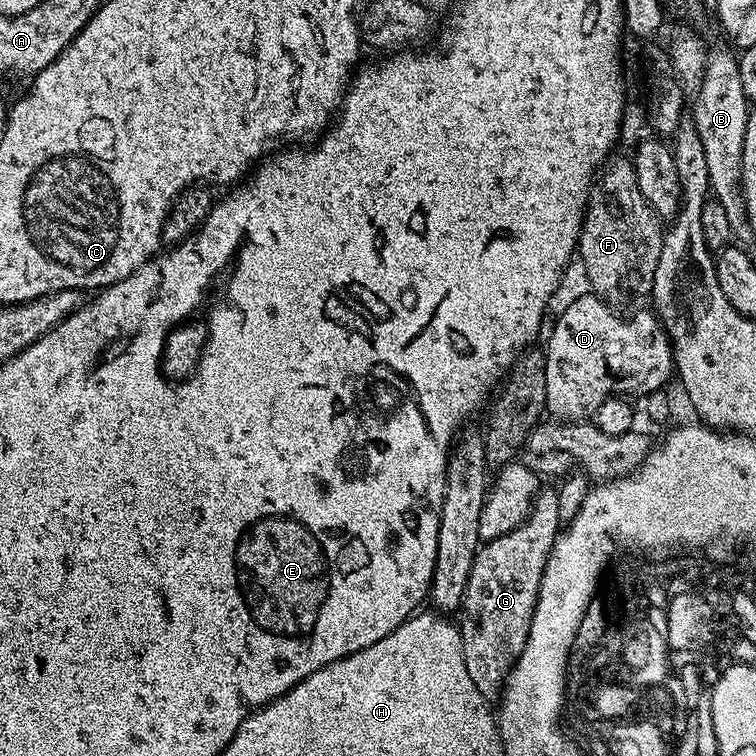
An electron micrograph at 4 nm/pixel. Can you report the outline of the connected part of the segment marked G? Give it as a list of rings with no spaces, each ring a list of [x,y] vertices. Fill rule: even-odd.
[[[544,486],[536,494],[532,513],[520,525],[481,543],[476,550],[463,602],[458,609],[458,627],[466,670],[478,692],[487,700],[503,691],[517,655],[525,648],[533,611],[540,597],[544,567],[561,528],[558,491],[555,487]]]

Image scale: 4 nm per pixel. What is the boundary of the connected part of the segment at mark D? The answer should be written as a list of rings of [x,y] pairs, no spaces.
[[[591,294],[588,296],[584,296],[582,298],[578,298],[578,300],[576,302],[574,302],[574,304],[572,306],[566,307],[566,310],[564,313],[557,315],[555,317],[554,322],[556,322],[556,329],[554,329],[553,332],[549,334],[548,348],[546,347],[546,355],[548,358],[548,402],[547,402],[546,408],[549,413],[553,412],[553,414],[556,415],[553,417],[555,417],[555,419],[557,421],[562,422],[562,421],[565,421],[567,418],[575,418],[577,421],[580,421],[580,422],[587,421],[589,418],[595,417],[596,411],[598,410],[598,406],[602,406],[602,402],[606,402],[609,398],[611,398],[611,396],[620,396],[621,394],[628,394],[628,393],[624,393],[624,392],[636,392],[639,390],[640,387],[643,386],[644,383],[648,383],[647,387],[649,389],[657,389],[659,386],[667,385],[668,382],[673,379],[674,374],[673,374],[673,371],[671,370],[671,368],[673,367],[673,364],[674,364],[672,354],[671,354],[671,349],[672,349],[673,343],[668,338],[668,329],[661,325],[659,315],[657,315],[657,313],[655,311],[650,310],[650,311],[648,311],[649,313],[648,312],[636,312],[633,314],[632,317],[626,316],[623,318],[623,320],[620,320],[620,316],[618,313],[615,312],[615,310],[616,310],[616,308],[613,307],[613,305],[611,303],[605,302],[604,300],[602,300],[600,297],[598,297],[595,294]]]

